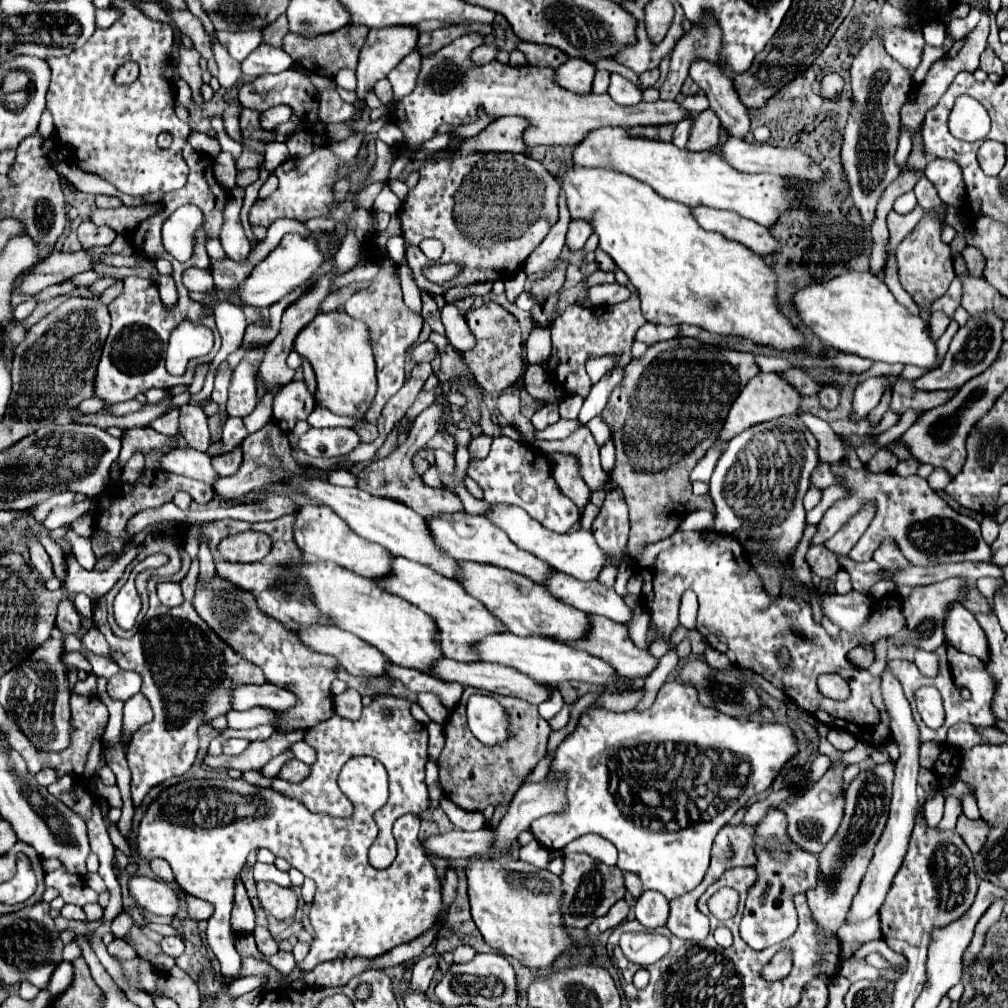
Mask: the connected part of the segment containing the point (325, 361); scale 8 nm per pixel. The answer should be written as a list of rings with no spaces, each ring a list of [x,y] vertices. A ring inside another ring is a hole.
[[[343,312],[317,314],[295,338],[295,350],[309,360],[317,376],[315,402],[339,416],[363,420],[377,394],[375,360],[367,326]]]

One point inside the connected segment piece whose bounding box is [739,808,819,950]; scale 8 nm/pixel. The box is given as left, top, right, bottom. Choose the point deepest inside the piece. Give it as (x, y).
(783, 870)

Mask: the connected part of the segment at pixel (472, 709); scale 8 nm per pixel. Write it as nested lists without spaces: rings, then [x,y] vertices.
[[[473,694],[467,702],[467,724],[475,738],[487,746],[495,746],[509,736],[509,716],[491,696]]]

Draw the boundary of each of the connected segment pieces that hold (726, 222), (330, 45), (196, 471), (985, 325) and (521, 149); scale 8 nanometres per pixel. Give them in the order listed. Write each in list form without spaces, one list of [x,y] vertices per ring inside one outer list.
[[[707,206],[693,208],[691,212],[701,228],[721,232],[729,240],[741,242],[743,246],[747,246],[749,250],[753,250],[759,256],[773,256],[773,254],[779,254],[779,250],[781,250],[779,242],[771,236],[771,232],[767,228],[763,228],[735,212],[715,210],[715,208],[707,208]]]
[[[349,24],[349,26],[345,26],[341,30],[335,30],[331,34],[321,34],[319,38],[311,38],[311,40],[305,40],[303,36],[289,32],[283,38],[283,50],[293,60],[301,60],[301,62],[295,62],[295,64],[305,66],[313,74],[331,78],[331,76],[335,76],[335,72],[339,68],[351,68],[351,70],[357,68],[357,56],[359,56],[359,50],[361,50],[363,42],[365,42],[367,32],[369,32],[367,26],[355,26],[355,24]]]
[[[175,448],[161,458],[163,468],[173,474],[181,474],[187,478],[203,480],[207,484],[215,484],[219,474],[211,466],[211,456],[205,452],[197,452],[191,448]]]
[[[983,312],[977,316],[971,316],[967,320],[965,326],[961,326],[957,330],[957,334],[951,340],[949,352],[943,360],[943,364],[937,370],[931,370],[923,376],[919,376],[915,380],[915,388],[917,390],[951,390],[951,388],[961,388],[965,382],[969,382],[971,378],[979,376],[981,372],[985,372],[997,358],[1001,344],[1003,344],[1003,326],[1005,322],[1001,318],[997,318],[991,312]]]
[[[505,116],[505,118],[499,118],[497,122],[493,122],[489,128],[485,128],[481,134],[473,136],[473,138],[467,138],[461,146],[459,152],[455,154],[471,154],[475,150],[479,152],[513,152],[513,154],[527,154],[529,152],[529,146],[523,142],[523,132],[527,128],[527,120],[525,118],[519,118],[519,116]]]

